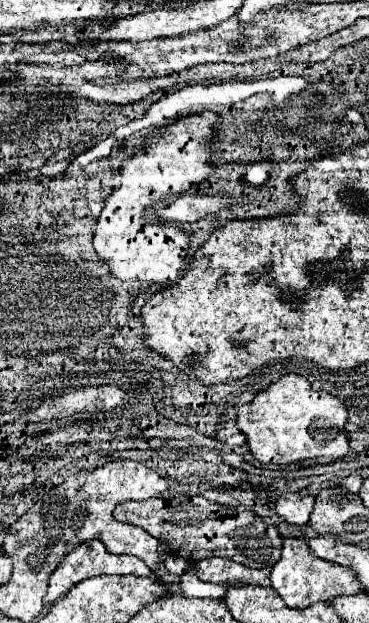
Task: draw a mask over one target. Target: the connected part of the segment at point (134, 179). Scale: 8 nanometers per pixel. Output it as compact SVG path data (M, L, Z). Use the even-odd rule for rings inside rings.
M212 111L180 119L178 123L150 135L146 149L122 165L120 187L106 199L94 231L96 255L110 267L110 275L120 281L166 285L184 269L188 235L182 229L148 219L144 211L156 205L156 201L180 195L212 175L208 151L214 139L212 125L216 119L218 117Z

